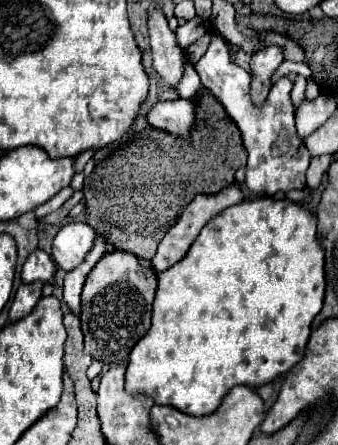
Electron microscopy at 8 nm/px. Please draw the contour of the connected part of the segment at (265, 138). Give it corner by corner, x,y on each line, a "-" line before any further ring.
215,38
209,44
207,52
195,64
195,68
203,86
225,106
227,114
233,118
241,132
243,146
247,150
247,188
255,194
275,194
279,190
289,192
305,188
305,170
311,162
311,154
309,150
301,150
299,154
301,140
295,132
295,110
289,98
293,82
289,78
279,78
267,96
267,106
253,108
247,92
247,72
229,60
229,46
225,46
225,40
221,38

